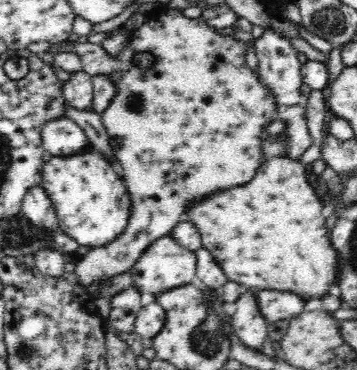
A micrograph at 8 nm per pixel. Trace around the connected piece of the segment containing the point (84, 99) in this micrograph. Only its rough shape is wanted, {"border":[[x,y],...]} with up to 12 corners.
{"border":[[71,73],[63,94],[71,108],[94,112],[92,76]]}

